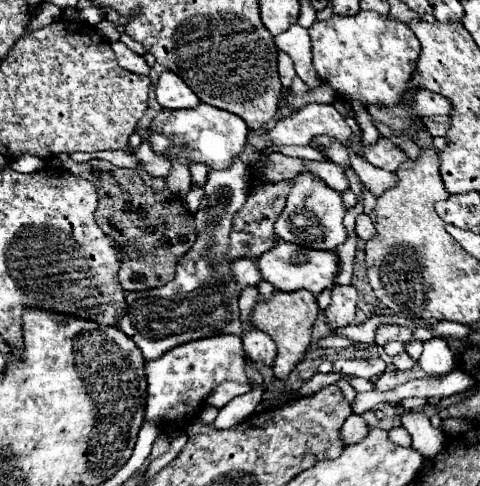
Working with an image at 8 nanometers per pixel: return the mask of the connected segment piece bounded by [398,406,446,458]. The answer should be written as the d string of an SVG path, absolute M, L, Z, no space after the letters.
M400 408L402 414L402 424L404 428L410 432L412 436L412 446L426 458L434 458L446 444L446 436L440 428L434 428L428 420L428 416L420 414L420 412L408 412L404 408Z

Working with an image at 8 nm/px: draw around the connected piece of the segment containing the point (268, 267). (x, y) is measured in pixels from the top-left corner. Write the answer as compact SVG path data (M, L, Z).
M280 240L272 250L264 252L258 258L258 268L264 280L272 282L276 290L292 292L292 290L310 290L312 294L320 294L324 288L332 288L338 274L338 256L330 250L312 250L304 246L296 246L292 242Z

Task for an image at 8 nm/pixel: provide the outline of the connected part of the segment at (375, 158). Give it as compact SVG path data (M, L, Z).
M358 138L352 142L352 148L356 154L366 158L370 164L374 164L382 170L388 170L388 172L394 172L398 168L398 164L406 158L404 152L400 148L396 148L388 138L378 138L378 142L368 148L362 148L360 138Z

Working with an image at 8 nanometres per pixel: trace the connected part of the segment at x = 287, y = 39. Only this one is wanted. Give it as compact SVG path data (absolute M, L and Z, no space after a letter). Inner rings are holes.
M290 24L288 30L284 30L282 34L274 36L276 46L286 52L296 66L296 74L310 86L320 86L320 78L316 76L316 72L312 72L312 56L310 56L310 48L308 48L308 32L306 28L302 28L300 24Z

